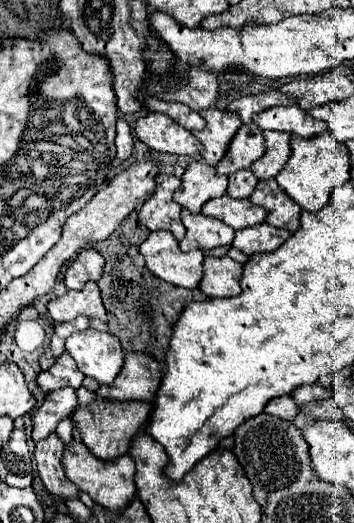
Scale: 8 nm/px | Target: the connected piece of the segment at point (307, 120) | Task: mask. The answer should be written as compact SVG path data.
M298 104L268 108L266 112L254 114L252 122L258 124L262 130L282 130L282 132L298 134L302 138L312 138L326 130L324 120L312 118Z

